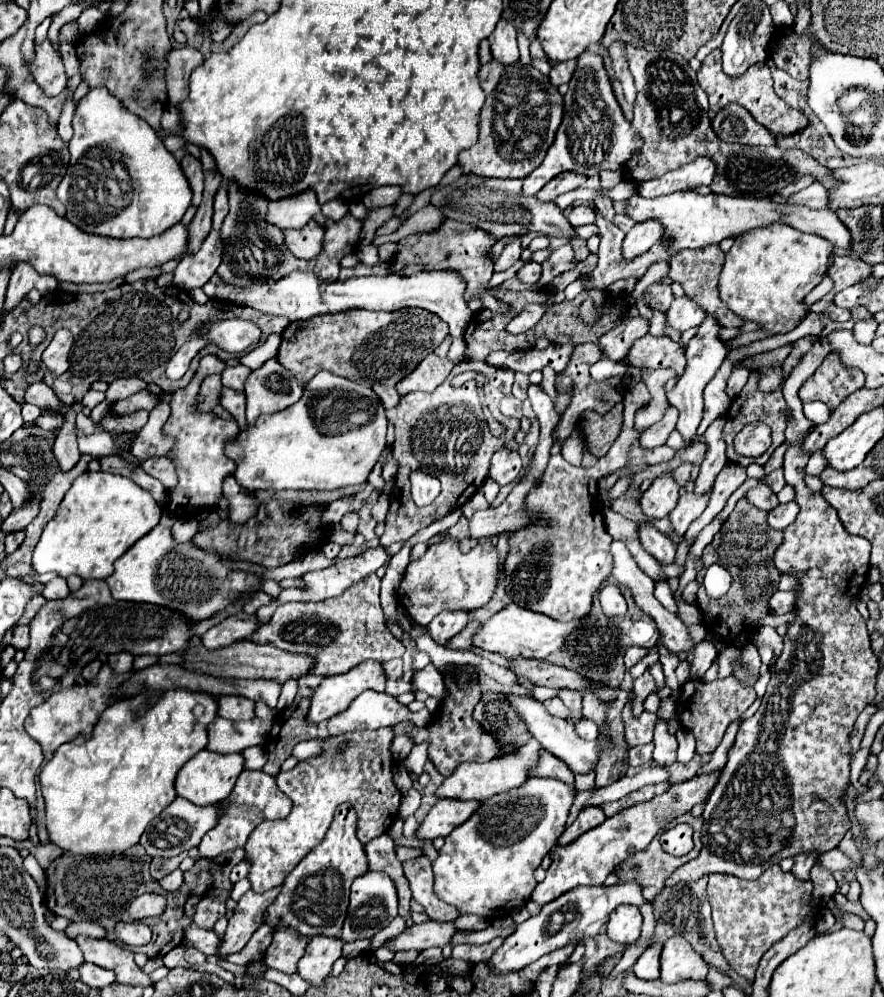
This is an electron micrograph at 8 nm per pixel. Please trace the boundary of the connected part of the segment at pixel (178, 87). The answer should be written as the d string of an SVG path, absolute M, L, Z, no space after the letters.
M181 47L181 49L171 49L165 55L165 83L167 83L167 95L169 103L179 105L181 99L187 97L189 93L189 75L195 67L203 63L203 55L193 49L193 47Z

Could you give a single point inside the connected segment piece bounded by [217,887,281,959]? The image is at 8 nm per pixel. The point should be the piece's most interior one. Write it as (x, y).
(246, 918)

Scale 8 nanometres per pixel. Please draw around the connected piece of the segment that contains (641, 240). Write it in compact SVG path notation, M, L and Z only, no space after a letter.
M645 221L645 223L637 223L623 239L621 251L623 257L627 261L637 259L639 255L647 253L661 237L661 225L657 225L655 221Z

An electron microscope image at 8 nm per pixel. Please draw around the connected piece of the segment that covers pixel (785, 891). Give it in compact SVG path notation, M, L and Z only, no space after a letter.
M779 865L769 867L759 881L743 881L733 875L709 875L707 897L713 907L717 941L727 963L745 979L755 979L755 969L763 953L795 929L811 913L811 881L797 881L783 873Z

